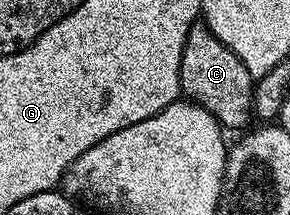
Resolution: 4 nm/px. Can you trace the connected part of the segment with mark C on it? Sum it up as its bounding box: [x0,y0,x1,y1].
[179,22,256,129]

